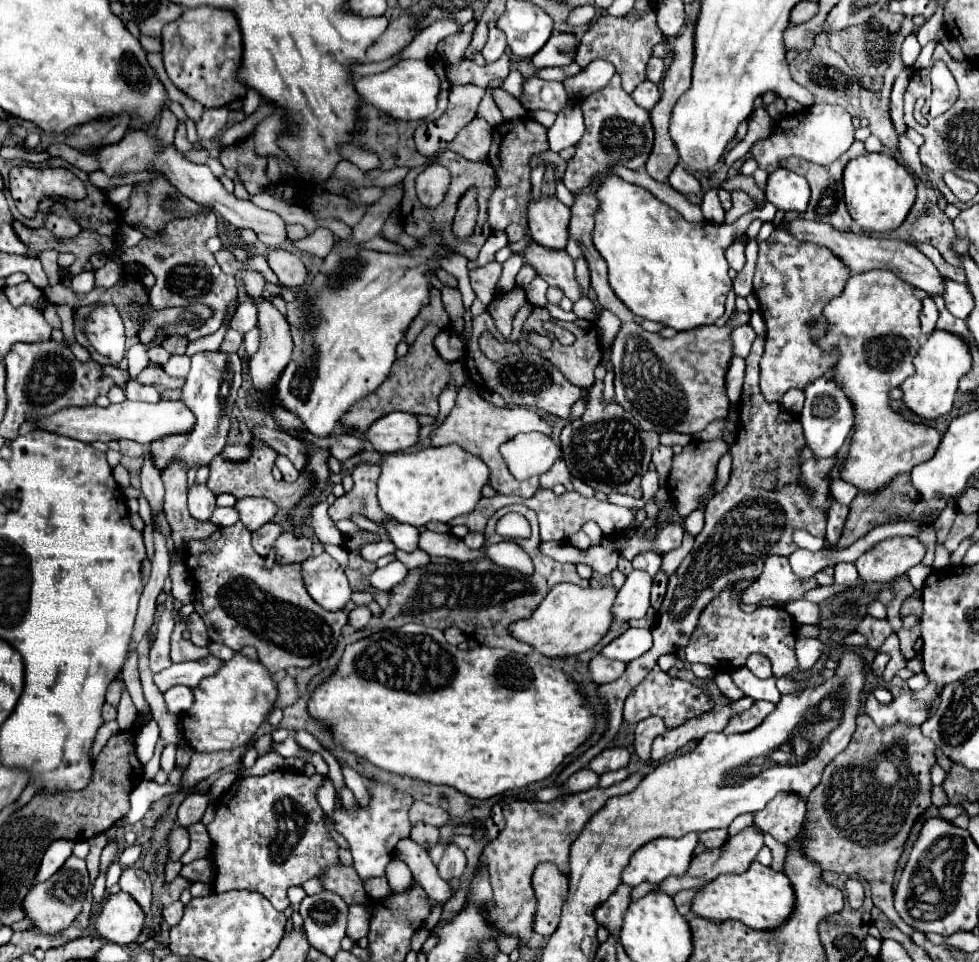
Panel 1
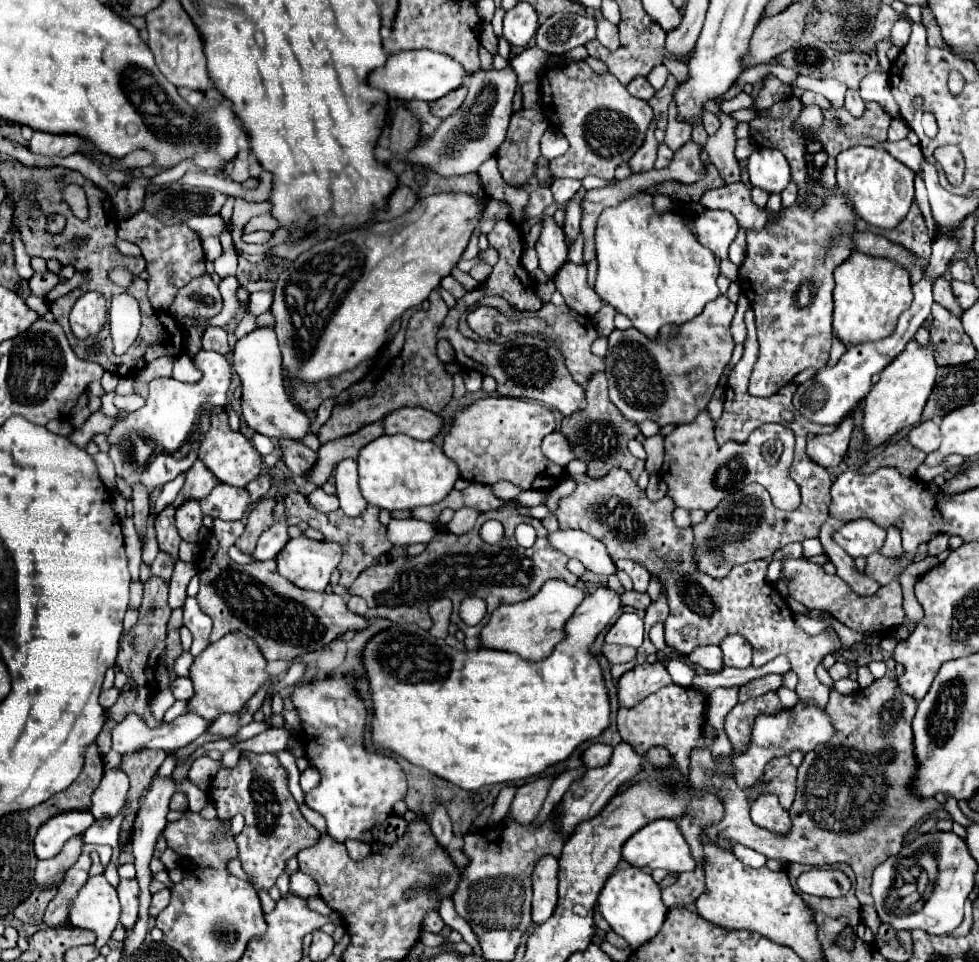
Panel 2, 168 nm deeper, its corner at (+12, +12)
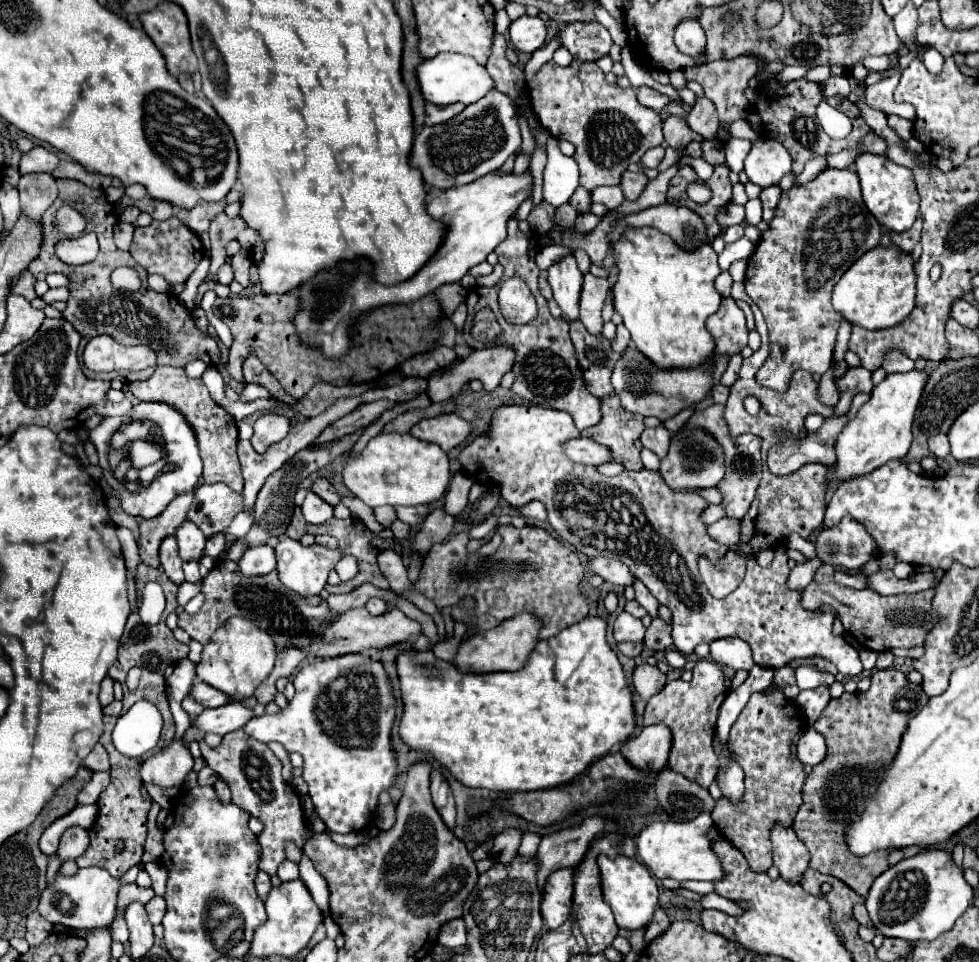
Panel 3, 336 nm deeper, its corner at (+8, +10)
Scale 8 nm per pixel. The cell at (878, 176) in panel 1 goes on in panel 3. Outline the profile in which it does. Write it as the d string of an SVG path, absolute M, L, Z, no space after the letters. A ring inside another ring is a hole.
M860 154L856 158L856 172L862 186L862 198L870 214L888 230L904 232L910 230L918 218L918 190L914 182L914 172L910 168L894 164L890 158L880 154Z

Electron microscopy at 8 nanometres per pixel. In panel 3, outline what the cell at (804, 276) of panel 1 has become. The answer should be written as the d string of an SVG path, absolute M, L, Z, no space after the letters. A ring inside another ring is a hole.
M826 168L812 182L804 186L792 186L788 192L782 192L770 228L762 232L756 250L748 260L744 280L746 292L762 310L770 332L770 356L756 374L756 382L760 386L786 392L796 370L824 374L832 366L832 350L842 320L830 302L832 288L862 254L878 246L880 236L882 226L876 222L876 218L872 218L872 214L868 214L854 170Z

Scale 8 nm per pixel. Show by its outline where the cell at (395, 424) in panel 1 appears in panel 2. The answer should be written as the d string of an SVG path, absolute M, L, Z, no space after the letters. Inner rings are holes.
M402 408L384 418L386 434L408 434L416 440L432 440L442 426L442 416L424 408Z

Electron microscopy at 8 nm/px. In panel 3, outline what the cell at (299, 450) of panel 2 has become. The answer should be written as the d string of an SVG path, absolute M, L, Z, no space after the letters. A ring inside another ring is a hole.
M316 478L314 482L312 482L312 492L316 492L322 500L326 500L330 506L338 506L338 502L340 502L340 496L338 496L338 492L334 490L334 486L330 484L330 480L328 478Z

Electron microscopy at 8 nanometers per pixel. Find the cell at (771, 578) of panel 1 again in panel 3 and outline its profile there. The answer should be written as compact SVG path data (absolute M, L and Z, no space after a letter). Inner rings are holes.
M824 564L816 570L814 580L808 584L808 592L802 594L802 606L806 610L814 610L820 604L830 604L836 608L844 628L864 646L876 652L892 650L892 648L914 648L924 644L924 636L932 630L932 622L936 622L936 614L932 614L932 594L934 590L924 590L916 594L896 594L896 596L880 596L874 590L854 590L848 586L840 586L832 578L834 566Z

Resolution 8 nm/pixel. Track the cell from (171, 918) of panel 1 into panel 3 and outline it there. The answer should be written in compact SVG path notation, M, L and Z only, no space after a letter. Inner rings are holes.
M154 896L148 904L146 904L146 912L148 912L148 918L154 926L162 924L162 918L166 914L166 900L162 896Z

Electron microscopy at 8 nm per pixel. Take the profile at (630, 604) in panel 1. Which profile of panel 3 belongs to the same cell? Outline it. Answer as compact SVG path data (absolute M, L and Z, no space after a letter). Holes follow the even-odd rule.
M586 616L584 620L568 626L568 630L562 630L558 636L542 640L536 646L536 650L532 652L532 662L528 662L522 670L516 670L516 672L472 674L472 672L458 670L458 666L454 662L446 662L446 660L438 658L432 650L418 652L418 650L410 648L410 650L400 652L400 656L396 656L396 672L398 672L398 680L400 680L402 706L404 706L404 714L400 720L400 738L412 750L424 750L424 752L432 754L434 760L440 762L458 782L462 782L464 786L470 786L470 788L486 788L486 790L496 790L496 792L530 792L530 790L554 788L554 786L570 782L576 774L584 772L590 762L594 762L596 758L618 748L620 742L624 742L634 730L632 694L626 684L622 666L606 642L606 628L608 628L608 622L604 618Z

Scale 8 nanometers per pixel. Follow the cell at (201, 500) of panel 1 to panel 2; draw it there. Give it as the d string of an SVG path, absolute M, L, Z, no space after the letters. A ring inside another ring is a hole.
M188 500L184 502L178 510L176 510L176 528L182 540L186 542L196 542L198 540L198 528L202 526L202 512L200 512L200 504L196 500Z

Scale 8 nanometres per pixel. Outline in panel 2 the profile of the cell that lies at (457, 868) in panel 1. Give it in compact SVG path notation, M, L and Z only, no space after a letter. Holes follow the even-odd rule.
M434 806L432 814L430 814L430 826L432 826L432 832L438 840L440 846L448 846L450 840L452 840L452 822L450 822L450 816L446 812L444 806Z

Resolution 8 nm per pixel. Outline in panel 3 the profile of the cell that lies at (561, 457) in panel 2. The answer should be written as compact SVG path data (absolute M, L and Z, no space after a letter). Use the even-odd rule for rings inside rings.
M570 438L564 442L562 446L564 454L572 460L572 462L580 462L580 464L602 464L602 462L610 462L610 452L608 448L600 446L598 442L592 442L590 438Z

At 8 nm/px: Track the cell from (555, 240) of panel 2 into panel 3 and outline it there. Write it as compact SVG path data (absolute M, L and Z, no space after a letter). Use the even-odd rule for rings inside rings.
M572 254L562 256L558 262L554 262L548 268L548 284L552 286L554 300L562 308L564 320L576 320L578 318L578 298L580 298L580 286L582 286L582 272L576 266L576 260Z

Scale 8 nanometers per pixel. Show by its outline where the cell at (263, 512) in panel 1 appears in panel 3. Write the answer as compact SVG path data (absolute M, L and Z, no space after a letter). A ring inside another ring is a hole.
M202 484L196 490L188 520L196 522L206 536L222 532L242 512L244 498L224 484Z

